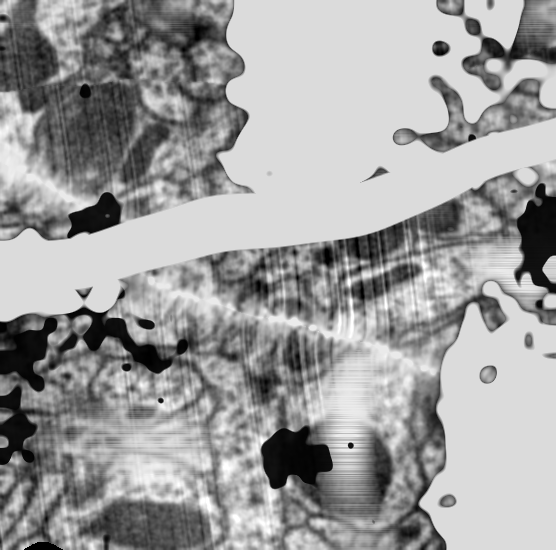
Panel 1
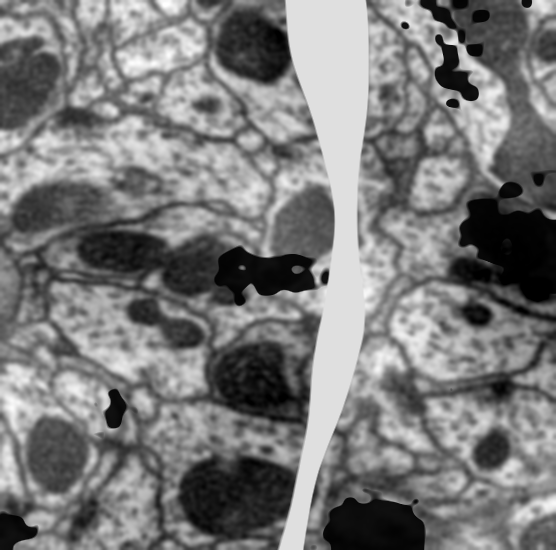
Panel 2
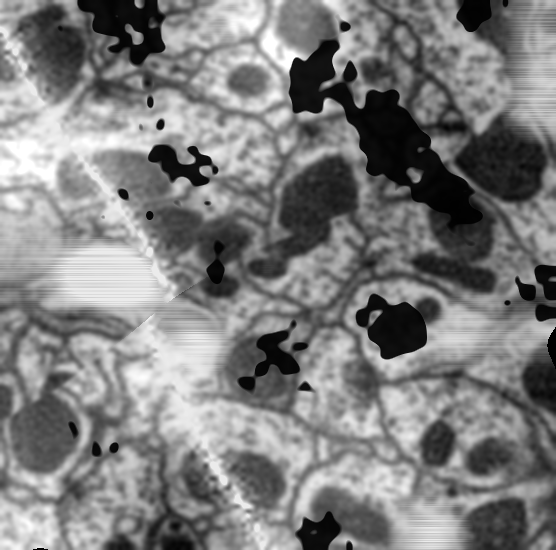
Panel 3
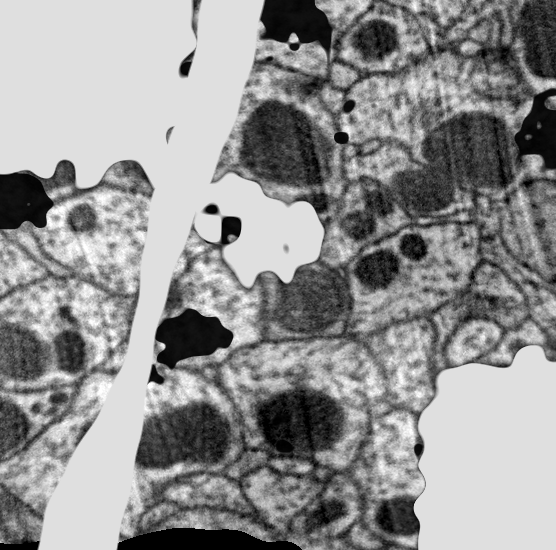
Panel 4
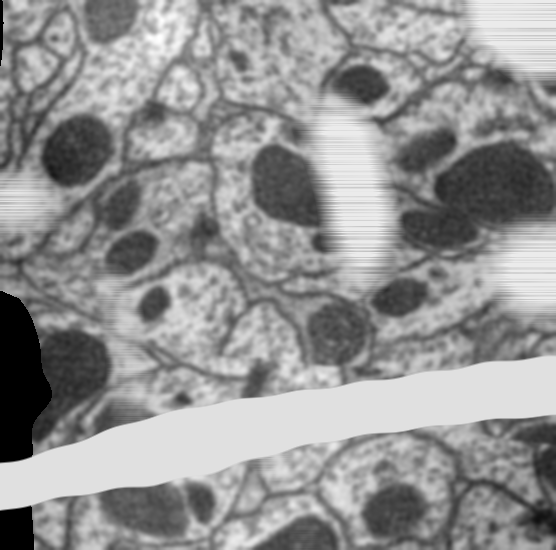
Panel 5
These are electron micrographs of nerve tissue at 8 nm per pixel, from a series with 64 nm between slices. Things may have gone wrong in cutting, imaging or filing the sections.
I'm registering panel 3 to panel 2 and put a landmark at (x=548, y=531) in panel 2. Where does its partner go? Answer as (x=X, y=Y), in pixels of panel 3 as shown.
(x=490, y=522)

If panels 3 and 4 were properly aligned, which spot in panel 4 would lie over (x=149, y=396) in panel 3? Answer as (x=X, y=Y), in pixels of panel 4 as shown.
(x=401, y=359)

